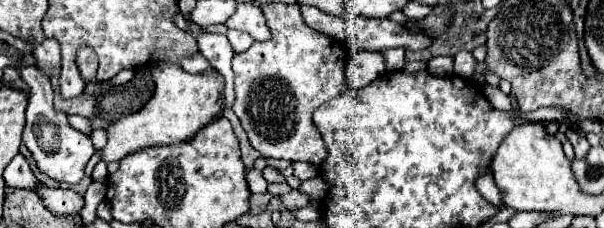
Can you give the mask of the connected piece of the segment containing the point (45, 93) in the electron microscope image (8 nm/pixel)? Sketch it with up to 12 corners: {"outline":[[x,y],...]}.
{"outline":[[37,67],[31,89],[23,143],[45,175],[79,183],[95,153],[91,139],[55,111]]}

